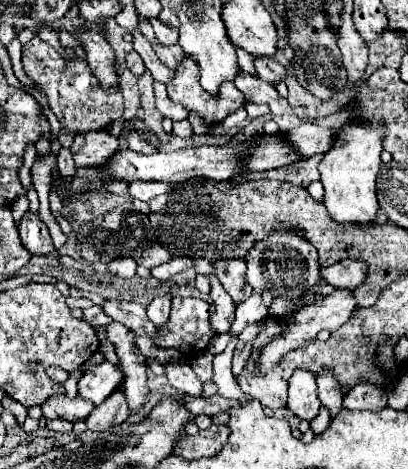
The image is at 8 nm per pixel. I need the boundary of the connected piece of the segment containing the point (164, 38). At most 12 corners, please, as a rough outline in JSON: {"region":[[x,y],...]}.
{"region":[[151,18],[151,26],[161,44],[177,42],[179,34],[173,26]]}

